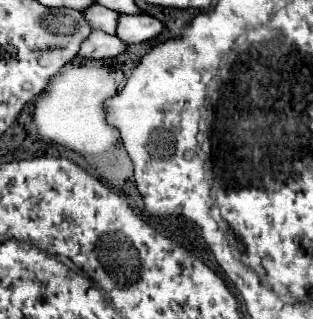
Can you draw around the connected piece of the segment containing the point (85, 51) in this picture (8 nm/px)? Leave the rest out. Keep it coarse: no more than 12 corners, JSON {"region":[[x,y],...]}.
{"region":[[94,30],[78,56],[114,58],[126,44],[112,34]]}

